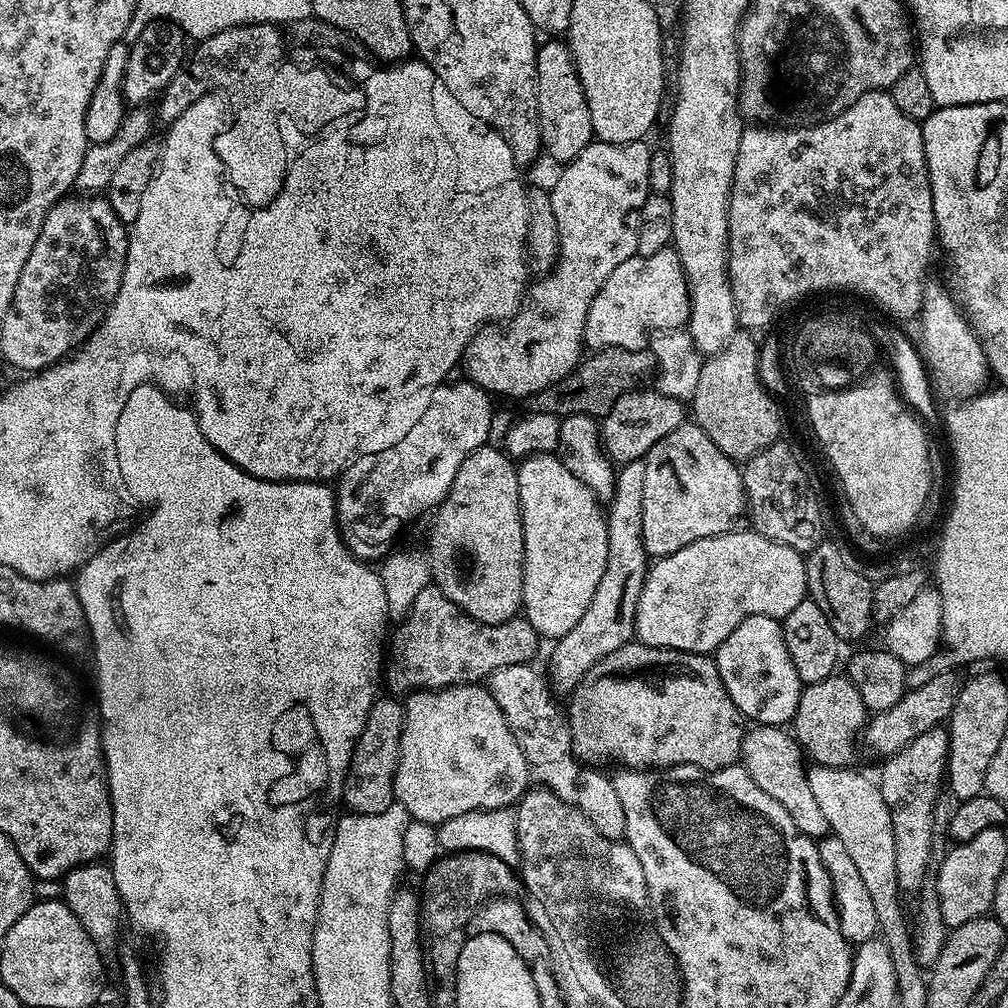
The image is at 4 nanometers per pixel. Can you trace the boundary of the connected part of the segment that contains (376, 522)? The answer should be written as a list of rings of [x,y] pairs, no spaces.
[[[461,378],[457,384],[452,383],[445,382],[431,389],[424,413],[400,442],[390,449],[365,454],[340,473],[334,488],[336,521],[340,523],[340,535],[343,536],[344,543],[356,555],[357,560],[383,561],[384,557],[393,551],[392,543],[395,542],[396,535],[419,512],[424,512],[427,508],[435,509],[444,501],[454,482],[454,474],[458,474],[458,466],[462,466],[462,462],[466,462],[470,453],[476,448],[481,448],[489,439],[488,434],[493,431],[493,397],[467,379]]]

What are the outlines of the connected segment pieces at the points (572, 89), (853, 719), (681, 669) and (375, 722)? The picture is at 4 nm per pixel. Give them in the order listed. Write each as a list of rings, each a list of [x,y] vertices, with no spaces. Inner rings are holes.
[[[548,38],[536,49],[536,97],[540,115],[540,143],[559,162],[573,160],[587,144],[593,143],[594,133],[586,94],[576,73],[576,62],[567,43],[560,38]]]
[[[833,674],[822,682],[807,685],[798,698],[798,710],[790,722],[791,731],[801,749],[815,763],[830,767],[849,767],[852,747],[858,744],[858,733],[863,729],[870,713],[864,707],[858,690],[848,681],[847,675]]]
[[[633,642],[614,650],[612,654],[606,654],[596,663],[589,672],[580,680],[576,691],[571,693],[567,701],[566,719],[568,727],[572,730],[572,752],[580,755],[584,762],[596,762],[599,756],[613,756],[616,760],[621,760],[621,765],[629,768],[647,768],[655,770],[657,768],[673,768],[675,764],[689,764],[695,768],[704,768],[707,772],[717,772],[719,768],[733,767],[741,759],[740,751],[744,745],[744,733],[746,731],[746,721],[744,715],[734,706],[730,694],[726,694],[726,686],[716,669],[716,661],[711,655],[703,652],[683,652],[682,650],[670,650],[669,648],[655,648],[646,646],[639,642]]]
[[[377,698],[370,706],[364,732],[352,752],[352,765],[344,781],[343,803],[352,814],[382,814],[394,803],[394,774],[400,757],[404,706],[399,699]]]

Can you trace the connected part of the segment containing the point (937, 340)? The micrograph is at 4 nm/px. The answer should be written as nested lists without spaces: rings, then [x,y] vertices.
[[[932,282],[924,285],[924,301],[920,307],[918,325],[920,324],[920,340],[918,349],[923,357],[933,389],[942,397],[956,396],[967,398],[985,391],[987,380],[990,380],[988,359],[984,353],[984,345],[976,337],[972,325],[968,323],[953,293],[940,284]]]

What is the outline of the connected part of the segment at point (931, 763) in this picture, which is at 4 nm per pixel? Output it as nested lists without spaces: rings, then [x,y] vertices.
[[[937,726],[931,728],[931,730],[924,734],[918,734],[918,738],[914,738],[914,742],[910,742],[905,748],[901,750],[901,752],[896,752],[893,756],[887,757],[887,759],[883,761],[884,769],[882,769],[880,772],[880,778],[878,777],[878,785],[880,787],[882,797],[885,798],[886,806],[889,807],[890,814],[893,818],[894,847],[895,853],[897,855],[897,886],[899,891],[904,894],[906,894],[906,892],[912,891],[915,893],[917,890],[923,889],[926,884],[926,881],[924,881],[924,875],[927,874],[928,864],[930,865],[930,861],[932,860],[932,833],[937,827],[936,799],[938,799],[940,796],[940,788],[942,792],[942,785],[945,783],[946,773],[948,770],[948,737],[948,729],[944,726]]]

